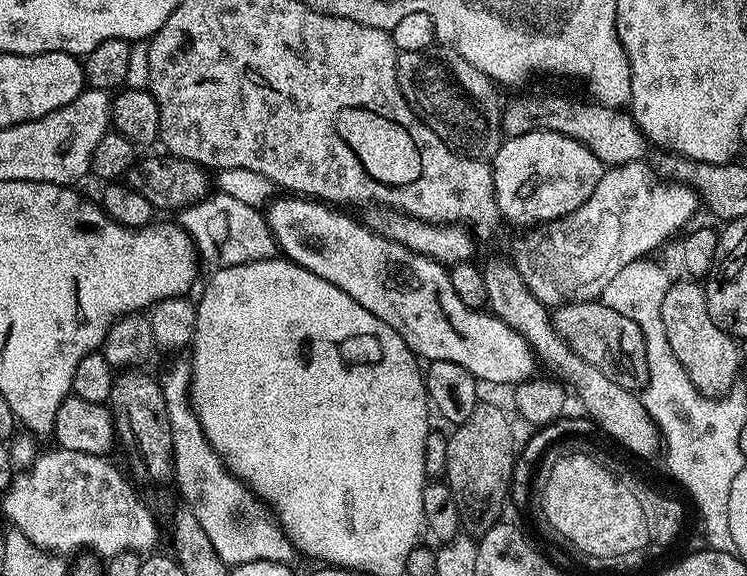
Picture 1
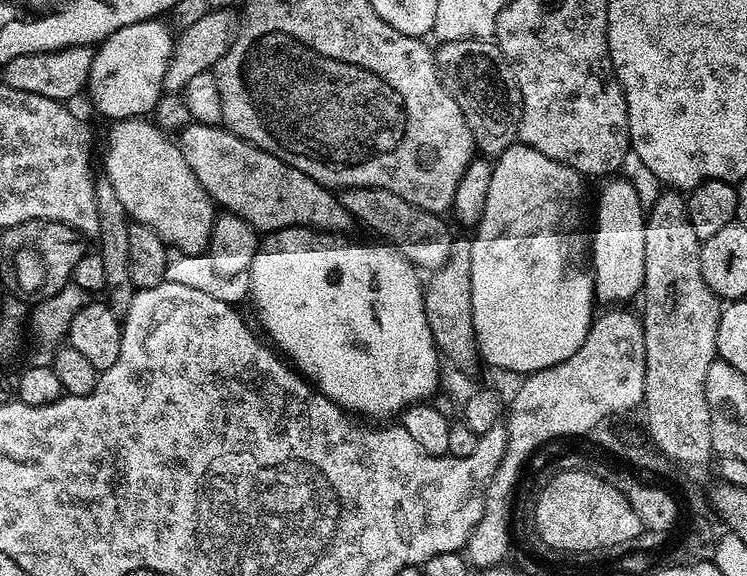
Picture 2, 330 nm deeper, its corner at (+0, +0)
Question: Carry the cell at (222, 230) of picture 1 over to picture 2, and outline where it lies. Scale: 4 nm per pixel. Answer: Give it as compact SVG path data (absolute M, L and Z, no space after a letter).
M148 118L117 120L109 128L112 129L108 132L108 145L104 148L104 168L102 168L102 172L103 175L110 178L110 186L114 186L114 191L118 193L118 199L122 202L122 206L126 206L129 217L131 217L135 223L148 226L160 240L164 241L165 245L171 246L177 252L185 252L187 256L198 256L207 253L208 239L212 233L212 222L214 219L214 211L212 212L212 208L214 209L214 201L212 197L209 196L207 190L202 186L202 182L198 182L198 178L194 178L194 170L190 170L190 166L186 166L186 158L180 152L179 143L161 132L153 121Z

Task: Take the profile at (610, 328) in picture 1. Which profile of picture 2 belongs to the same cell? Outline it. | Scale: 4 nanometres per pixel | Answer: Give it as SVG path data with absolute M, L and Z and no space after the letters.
M345 188L338 199L357 225L365 224L370 231L377 232L380 235L377 237L399 249L417 269L431 274L450 258L454 236L448 233L441 213L422 210L422 206L414 206L414 202L406 202L406 198L398 198L398 194L390 194L390 190L381 188Z

